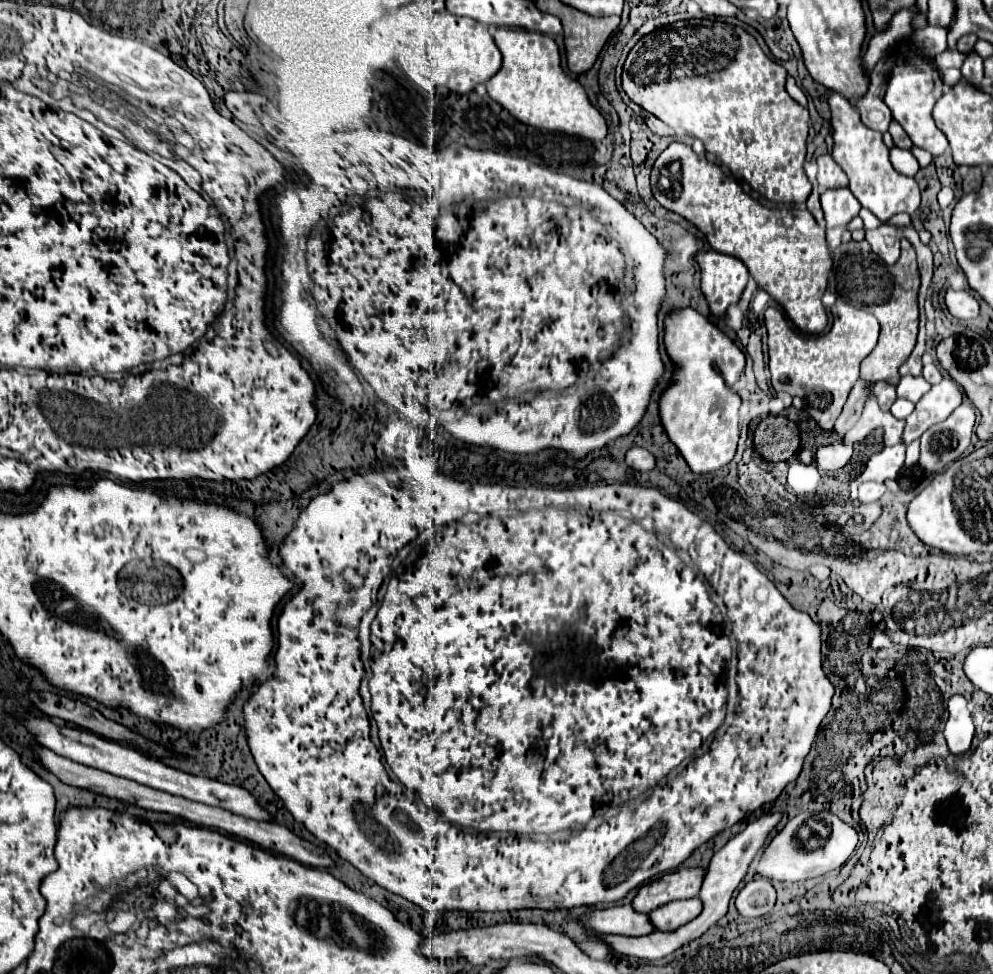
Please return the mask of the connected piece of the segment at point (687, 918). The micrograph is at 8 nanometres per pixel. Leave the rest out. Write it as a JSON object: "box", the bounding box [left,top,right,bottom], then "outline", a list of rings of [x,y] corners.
{"box":[649,898,703,932],"outline":[[[689,898],[689,900],[675,900],[665,906],[655,908],[649,914],[649,920],[655,930],[659,932],[673,932],[681,928],[683,924],[691,922],[695,916],[699,916],[699,910],[703,906],[699,904],[699,898]]]}

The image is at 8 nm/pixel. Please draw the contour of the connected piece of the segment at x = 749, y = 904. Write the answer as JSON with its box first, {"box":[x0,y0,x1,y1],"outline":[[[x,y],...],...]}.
{"box":[735,878,775,918],"outline":[[[765,878],[745,882],[735,900],[739,914],[747,918],[767,914],[773,908],[773,904],[775,904],[775,888]]]}

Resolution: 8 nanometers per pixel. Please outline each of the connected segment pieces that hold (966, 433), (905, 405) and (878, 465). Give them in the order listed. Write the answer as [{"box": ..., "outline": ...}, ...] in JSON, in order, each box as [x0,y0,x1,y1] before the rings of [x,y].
[{"box":[919,404,975,474],"outline":[[[961,404],[947,420],[923,432],[919,466],[929,474],[939,474],[947,464],[957,460],[967,450],[971,442],[973,424],[975,424],[973,408]]]},{"box":[891,398,915,418],"outline":[[[897,398],[895,404],[891,406],[891,414],[893,414],[895,418],[907,418],[907,416],[913,412],[913,408],[915,408],[913,402],[907,402],[907,400],[903,400],[903,398]]]},{"box":[861,444,905,484],"outline":[[[905,444],[884,447],[879,454],[869,458],[865,472],[861,476],[863,480],[873,480],[881,484],[899,474],[899,470],[903,468],[903,460],[905,460]]]}]

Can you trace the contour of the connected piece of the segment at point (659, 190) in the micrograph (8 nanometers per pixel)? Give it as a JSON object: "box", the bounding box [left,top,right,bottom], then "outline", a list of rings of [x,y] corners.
{"box":[651,142,833,334],"outline":[[[671,142],[655,160],[651,188],[657,202],[695,224],[707,236],[713,250],[739,260],[745,258],[743,264],[749,262],[749,276],[785,308],[789,320],[801,332],[819,334],[825,330],[827,314],[821,306],[821,296],[827,288],[833,262],[825,242],[825,230],[809,210],[769,208],[761,204],[743,192],[731,176],[725,176],[719,166],[681,142]]]}

